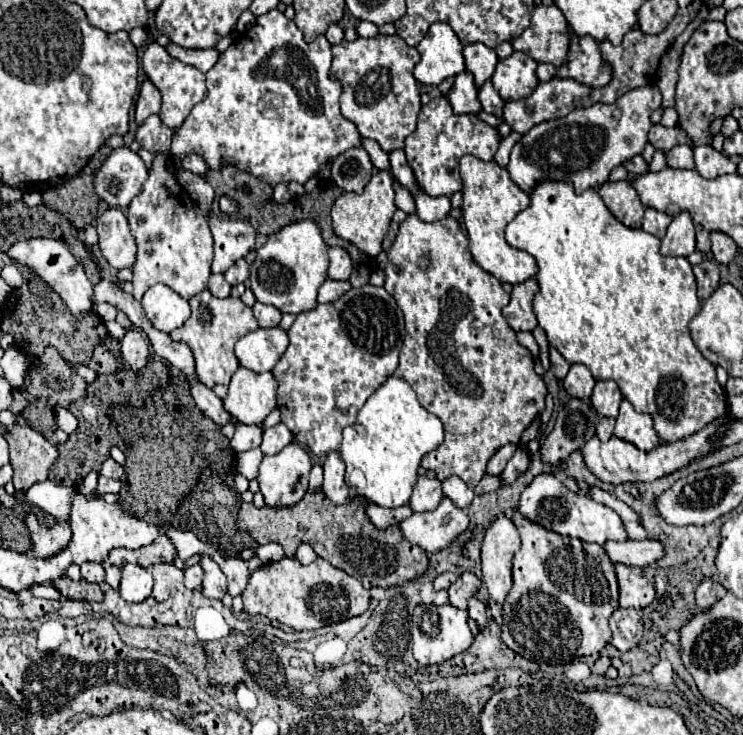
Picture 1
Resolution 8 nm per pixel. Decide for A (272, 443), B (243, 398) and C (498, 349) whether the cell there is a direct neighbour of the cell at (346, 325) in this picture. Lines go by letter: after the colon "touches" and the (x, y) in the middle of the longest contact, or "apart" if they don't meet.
A: touches (289, 429)
B: touches (276, 388)
C: touches (404, 324)

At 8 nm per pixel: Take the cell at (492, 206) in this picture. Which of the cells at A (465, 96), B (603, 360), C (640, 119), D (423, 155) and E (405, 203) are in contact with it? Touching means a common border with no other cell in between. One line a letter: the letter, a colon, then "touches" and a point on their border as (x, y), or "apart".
A: apart
B: touches (514, 246)
C: touches (515, 182)
D: touches (458, 165)
E: apart

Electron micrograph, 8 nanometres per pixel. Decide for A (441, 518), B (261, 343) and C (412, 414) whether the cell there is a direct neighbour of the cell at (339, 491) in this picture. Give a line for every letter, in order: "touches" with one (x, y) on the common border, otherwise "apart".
A: apart
B: apart
C: touches (344, 473)

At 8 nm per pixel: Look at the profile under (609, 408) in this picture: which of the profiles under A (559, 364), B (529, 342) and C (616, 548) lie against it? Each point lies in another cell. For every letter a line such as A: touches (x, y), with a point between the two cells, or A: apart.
A: apart
B: apart
C: apart

